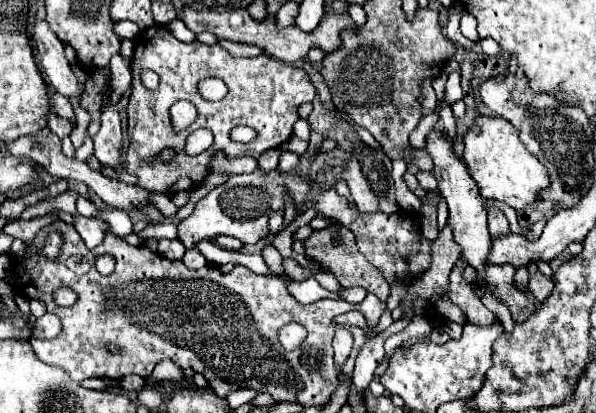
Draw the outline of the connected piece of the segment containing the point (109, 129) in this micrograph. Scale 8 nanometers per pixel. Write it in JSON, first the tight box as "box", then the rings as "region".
{"box":[94,104,124,168],"region":[[[116,104],[108,106],[100,118],[102,118],[102,126],[98,134],[94,136],[94,156],[100,160],[100,164],[118,168],[124,140],[122,140],[120,114],[118,114]]]}

